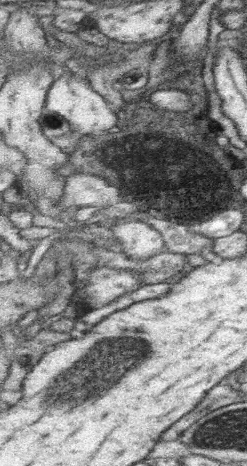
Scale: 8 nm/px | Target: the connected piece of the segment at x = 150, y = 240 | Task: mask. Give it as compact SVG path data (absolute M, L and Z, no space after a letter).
M129 217L114 228L122 252L131 260L147 260L164 251L163 234L153 226Z

